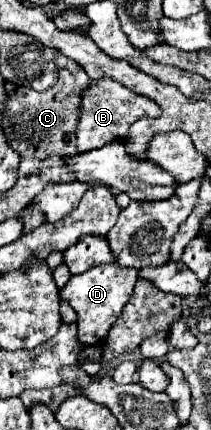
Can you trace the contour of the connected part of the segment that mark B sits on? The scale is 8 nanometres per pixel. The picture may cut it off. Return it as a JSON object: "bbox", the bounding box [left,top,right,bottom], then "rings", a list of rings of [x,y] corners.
{"bbox":[76,79,160,151],"rings":[[[112,79],[92,81],[88,91],[82,93],[80,123],[78,123],[78,131],[76,131],[78,151],[90,151],[90,149],[102,147],[102,145],[106,145],[110,141],[124,141],[126,133],[128,133],[128,127],[142,115],[158,117],[160,115],[160,107],[154,101],[132,93],[124,85],[114,83]]]}

